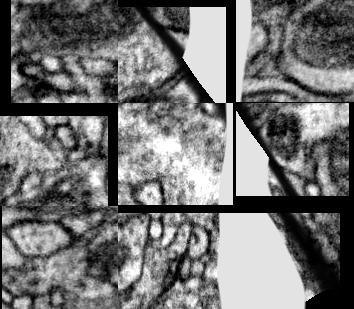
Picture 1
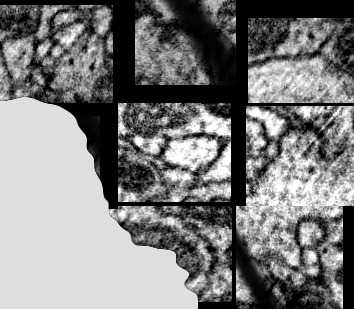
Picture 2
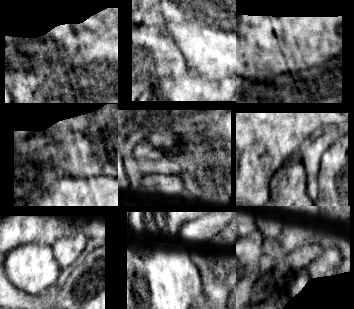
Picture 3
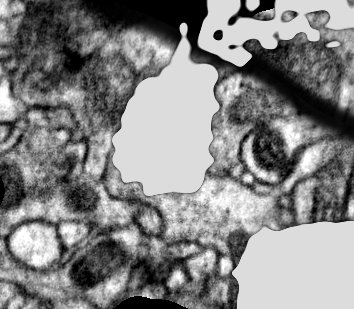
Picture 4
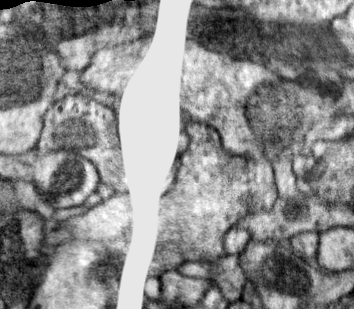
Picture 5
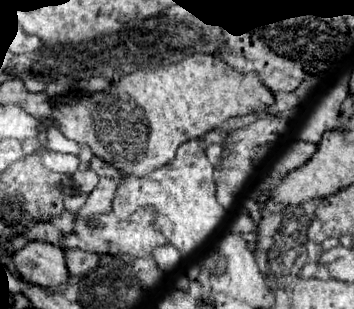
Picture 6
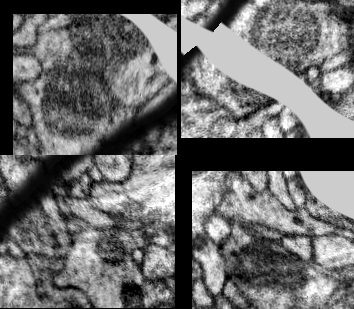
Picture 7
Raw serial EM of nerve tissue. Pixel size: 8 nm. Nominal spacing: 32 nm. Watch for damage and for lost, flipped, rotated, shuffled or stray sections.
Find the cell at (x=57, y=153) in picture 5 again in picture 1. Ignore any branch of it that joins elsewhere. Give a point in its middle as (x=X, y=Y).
(x=287, y=136)

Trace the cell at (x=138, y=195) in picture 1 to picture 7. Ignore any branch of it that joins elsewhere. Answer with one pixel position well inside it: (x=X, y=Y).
(x=217, y=230)

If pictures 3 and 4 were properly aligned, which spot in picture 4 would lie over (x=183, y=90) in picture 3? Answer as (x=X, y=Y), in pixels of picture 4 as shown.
(x=294, y=124)

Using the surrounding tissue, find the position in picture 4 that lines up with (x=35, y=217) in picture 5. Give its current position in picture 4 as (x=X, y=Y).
(x=299, y=188)

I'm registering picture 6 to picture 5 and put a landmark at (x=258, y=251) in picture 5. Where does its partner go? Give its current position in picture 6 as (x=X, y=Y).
(x=141, y=268)

